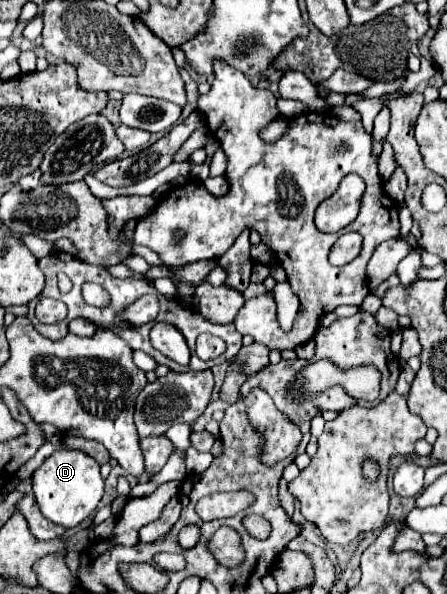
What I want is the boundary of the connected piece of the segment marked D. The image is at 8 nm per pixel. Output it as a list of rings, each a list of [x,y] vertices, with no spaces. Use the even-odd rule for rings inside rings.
[[[59,448],[33,472],[33,494],[39,510],[45,518],[65,528],[73,528],[83,522],[97,508],[103,496],[103,478],[99,474],[99,464],[83,450]]]

